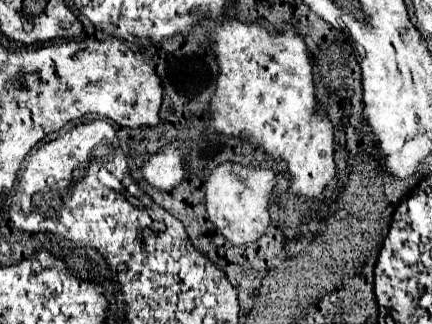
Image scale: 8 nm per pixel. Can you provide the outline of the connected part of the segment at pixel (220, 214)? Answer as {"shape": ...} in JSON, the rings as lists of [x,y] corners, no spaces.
{"shape":[[[224,162],[205,182],[205,206],[208,218],[218,228],[218,232],[233,245],[256,242],[266,234],[270,226],[270,204],[274,186],[276,174],[270,168],[250,168]]]}

